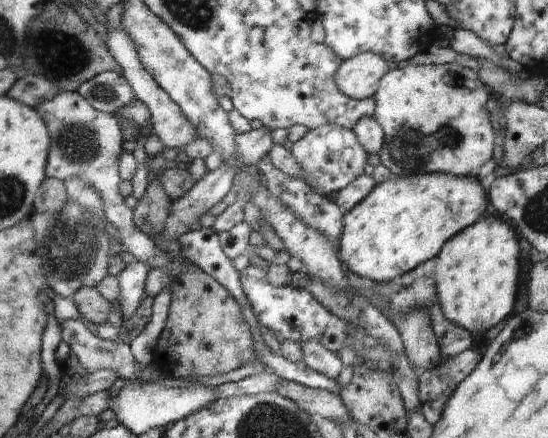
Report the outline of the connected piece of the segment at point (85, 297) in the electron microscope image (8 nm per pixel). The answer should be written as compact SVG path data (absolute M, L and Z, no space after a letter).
M97 287L80 289L71 300L77 306L81 319L86 323L102 326L103 323L112 320L111 310L109 310L111 304L101 296Z

